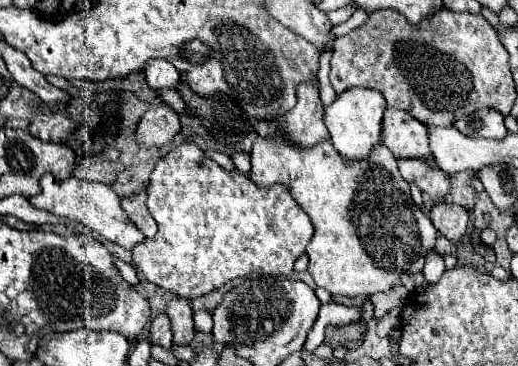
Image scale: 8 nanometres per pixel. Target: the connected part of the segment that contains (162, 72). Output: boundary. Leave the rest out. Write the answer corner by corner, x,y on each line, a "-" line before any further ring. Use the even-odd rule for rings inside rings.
159,58
147,60
145,76
147,76
149,86
169,86
169,88
175,88
177,82
179,82
179,74
177,74
175,66
171,66
169,62
159,60

